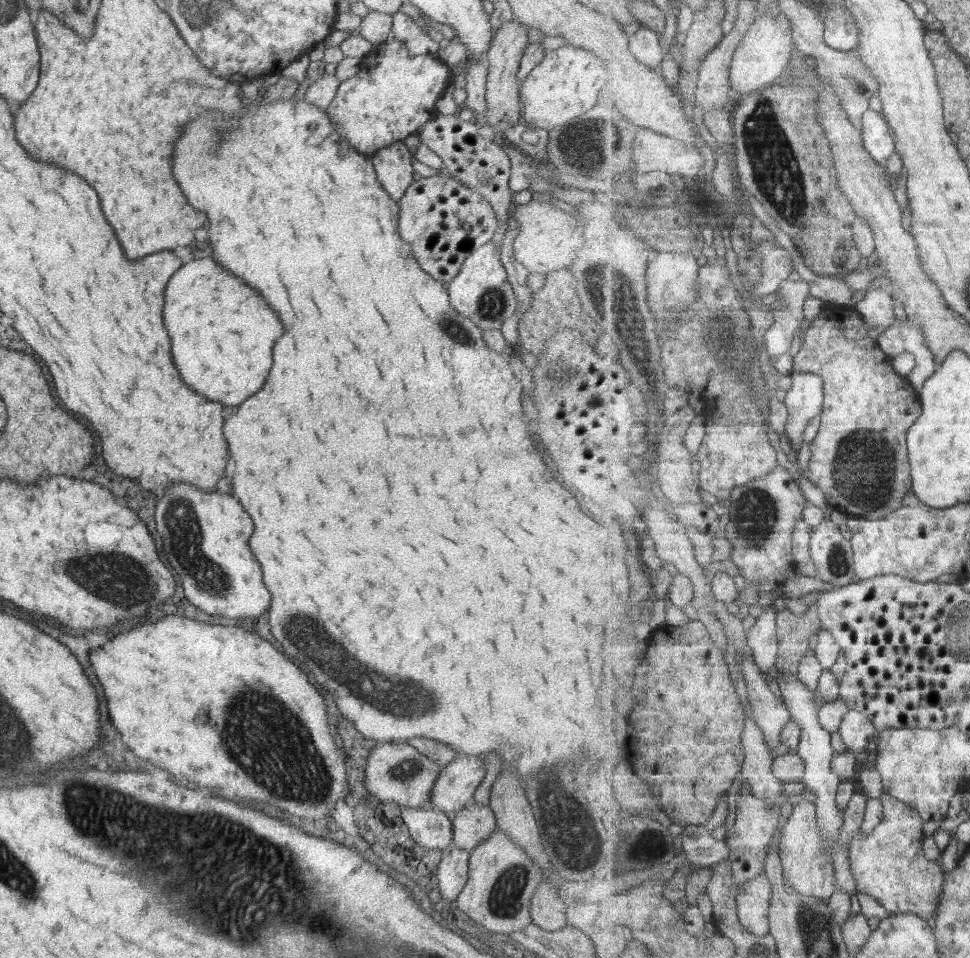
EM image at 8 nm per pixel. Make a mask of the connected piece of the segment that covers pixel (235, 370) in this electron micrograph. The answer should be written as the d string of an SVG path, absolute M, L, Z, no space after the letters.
M210 258L188 262L170 278L164 294L164 326L172 342L172 360L180 378L194 392L224 406L238 406L262 388L270 372L272 346L282 336L282 322L266 302Z

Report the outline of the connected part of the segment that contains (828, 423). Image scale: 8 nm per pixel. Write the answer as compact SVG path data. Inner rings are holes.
M826 302L824 305L815 304L812 325L806 334L806 342L794 358L794 367L798 372L820 374L820 376L826 378L826 406L822 414L823 424L821 434L810 446L813 452L810 467L808 467L802 477L808 478L814 486L821 487L828 498L828 503L836 508L836 510L844 512L848 516L853 516L860 520L888 517L890 512L894 512L894 510L898 510L902 506L902 502L905 502L904 498L906 498L907 494L915 493L915 480L912 472L913 466L908 442L911 429L918 423L918 420L923 416L925 411L923 395L916 390L916 386L914 386L908 376L902 376L896 370L894 358L880 344L874 326L865 317L865 314L855 306L836 304L836 302Z

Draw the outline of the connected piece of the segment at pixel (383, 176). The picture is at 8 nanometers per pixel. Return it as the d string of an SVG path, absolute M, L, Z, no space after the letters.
M398 142L377 150L371 159L382 188L398 202L414 180L411 149Z

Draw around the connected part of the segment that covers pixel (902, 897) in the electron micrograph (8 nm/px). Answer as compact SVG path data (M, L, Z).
M885 792L885 819L872 834L863 828L852 840L854 874L859 878L861 892L869 894L891 914L914 913L935 922L938 918L948 873L945 866L930 860L924 852L926 819L910 803Z

